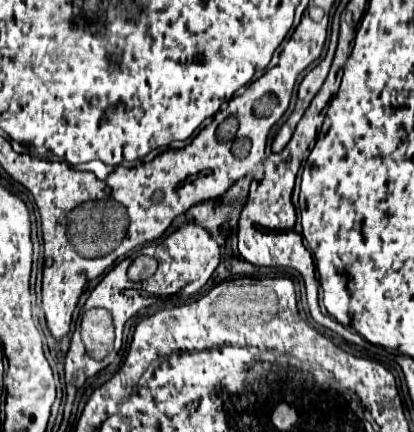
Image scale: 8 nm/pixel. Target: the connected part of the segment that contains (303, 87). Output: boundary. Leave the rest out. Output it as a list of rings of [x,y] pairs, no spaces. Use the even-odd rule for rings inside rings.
[[[330,58],[322,60],[316,68],[312,68],[312,70],[304,76],[304,80],[300,82],[298,94],[316,94],[316,92],[320,90],[320,86],[324,84],[324,80],[326,80],[328,68],[330,68]]]

